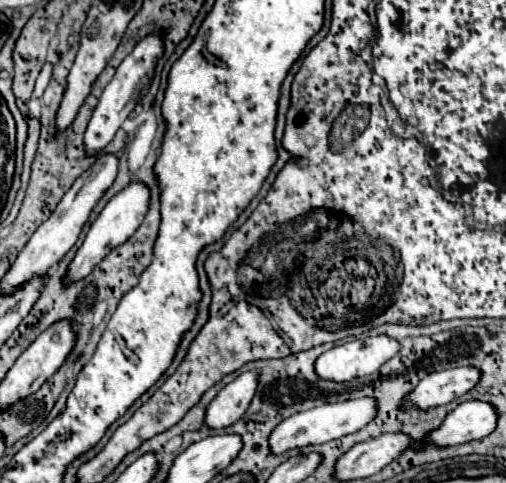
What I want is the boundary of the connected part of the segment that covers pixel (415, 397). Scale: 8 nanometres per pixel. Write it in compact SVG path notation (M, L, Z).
M460 366L452 370L442 370L420 380L414 392L408 394L408 404L416 404L422 410L448 404L468 390L472 390L482 378L480 368Z

